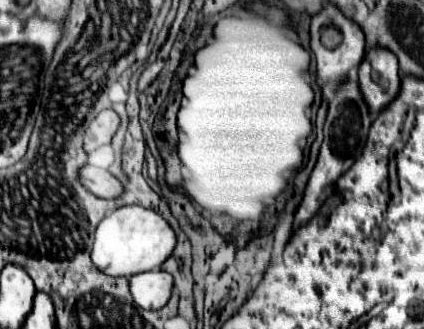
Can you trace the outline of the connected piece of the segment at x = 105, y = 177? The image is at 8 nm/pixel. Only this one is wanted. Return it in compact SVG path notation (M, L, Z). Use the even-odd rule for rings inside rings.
M87 165L81 171L81 181L91 193L95 193L103 199L115 199L115 197L123 195L121 181L117 177L113 177L109 171Z

